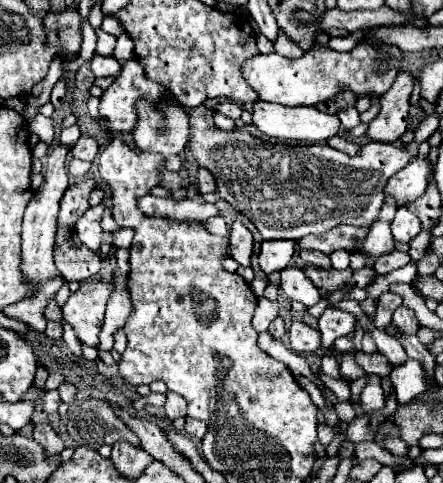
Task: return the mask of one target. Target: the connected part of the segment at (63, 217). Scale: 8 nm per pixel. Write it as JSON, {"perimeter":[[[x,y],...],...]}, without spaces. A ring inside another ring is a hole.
{"perimeter":[[[86,178],[74,186],[70,186],[60,202],[58,226],[72,228],[74,222],[88,210],[88,196],[94,190],[94,180]]]}

